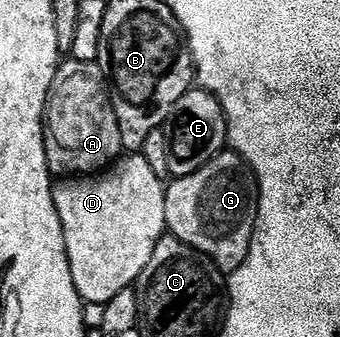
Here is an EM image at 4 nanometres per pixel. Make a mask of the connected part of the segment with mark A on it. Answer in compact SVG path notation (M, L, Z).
M73 59L59 64L46 97L44 132L48 167L58 179L97 175L123 156L120 123L116 119L114 99L101 64Z

